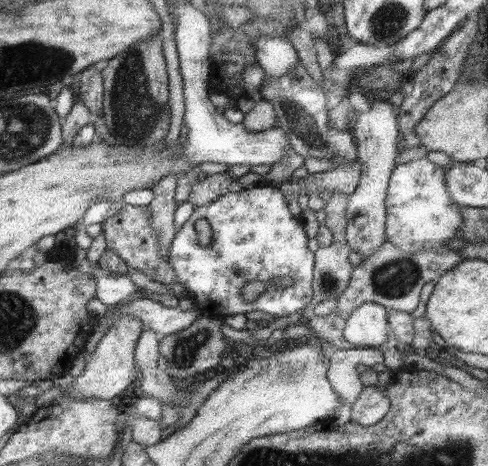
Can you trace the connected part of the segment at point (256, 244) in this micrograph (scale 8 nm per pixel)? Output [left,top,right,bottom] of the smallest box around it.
[169,186,313,318]

